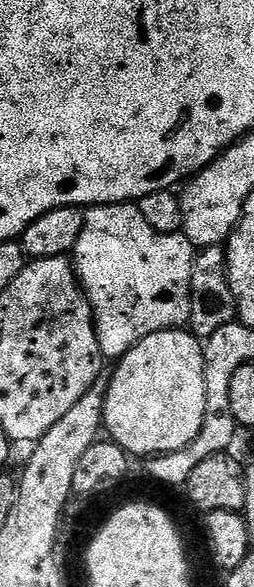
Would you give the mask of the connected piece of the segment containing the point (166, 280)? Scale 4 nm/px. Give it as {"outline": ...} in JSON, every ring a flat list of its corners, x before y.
{"outline":[[138,205,92,206,83,215,83,231,73,251,75,276,91,305,97,340,104,359,118,360,145,336,162,330,178,330,191,320,191,277,197,247,182,232,162,234,149,228]]}

